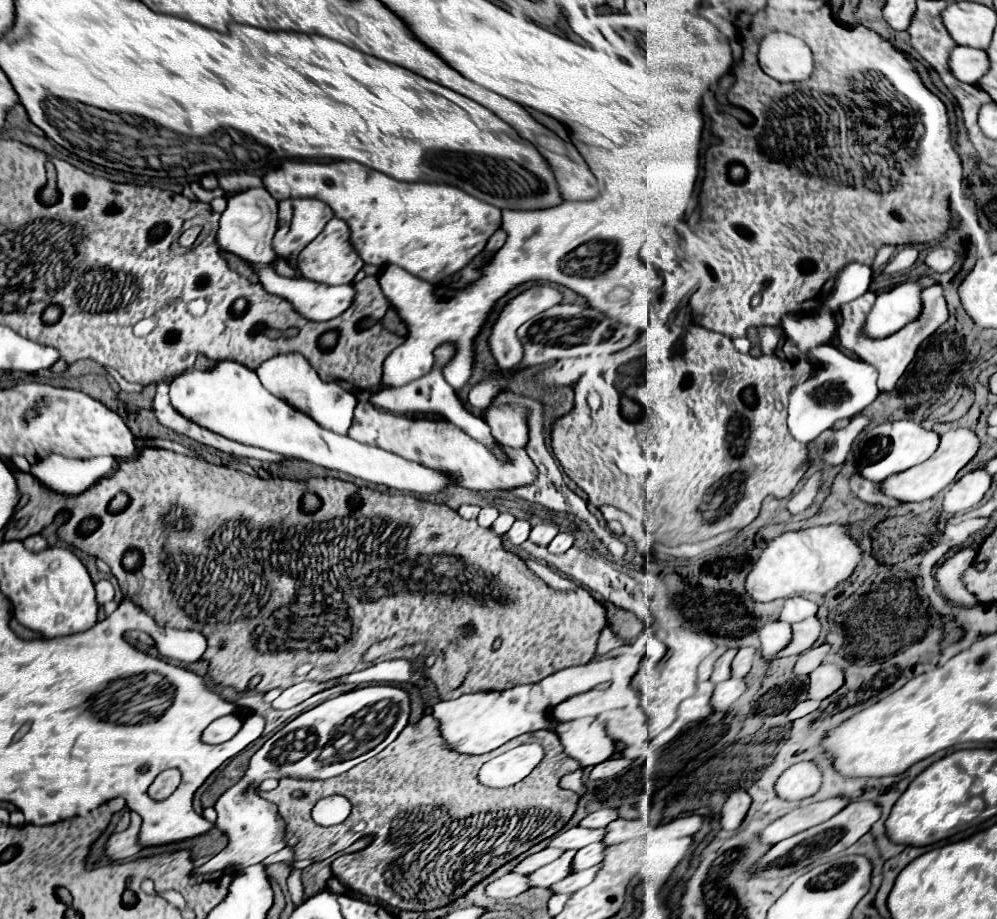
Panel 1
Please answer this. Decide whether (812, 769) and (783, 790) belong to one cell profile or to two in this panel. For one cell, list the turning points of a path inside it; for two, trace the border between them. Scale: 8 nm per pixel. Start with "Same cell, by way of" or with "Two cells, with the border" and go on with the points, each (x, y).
Same cell, by way of (798, 779)

